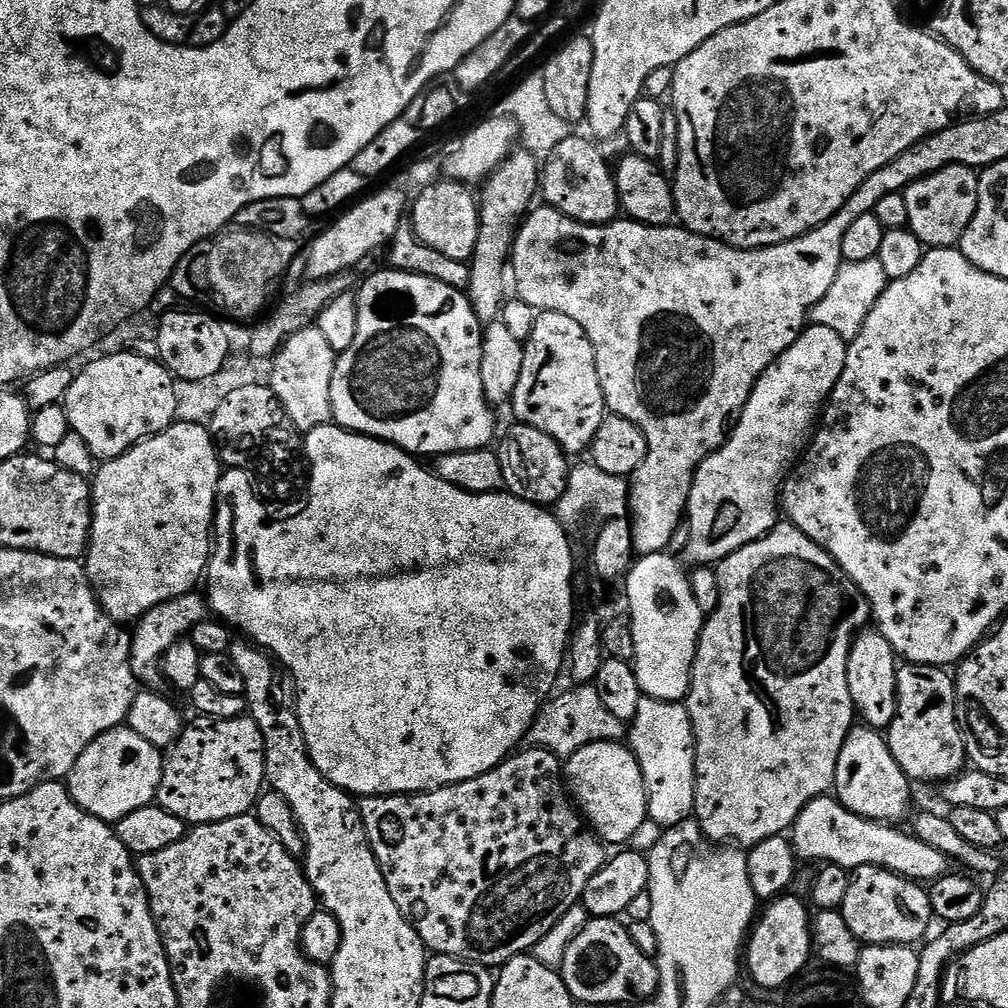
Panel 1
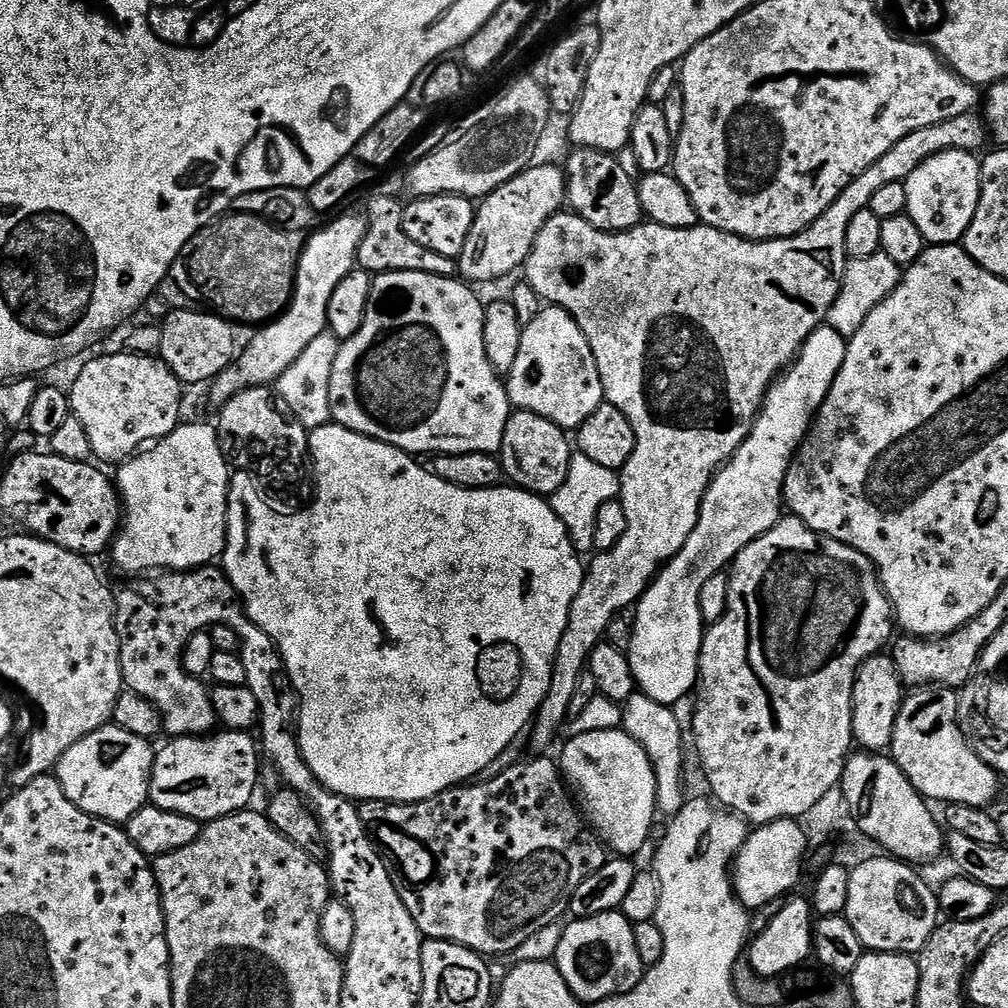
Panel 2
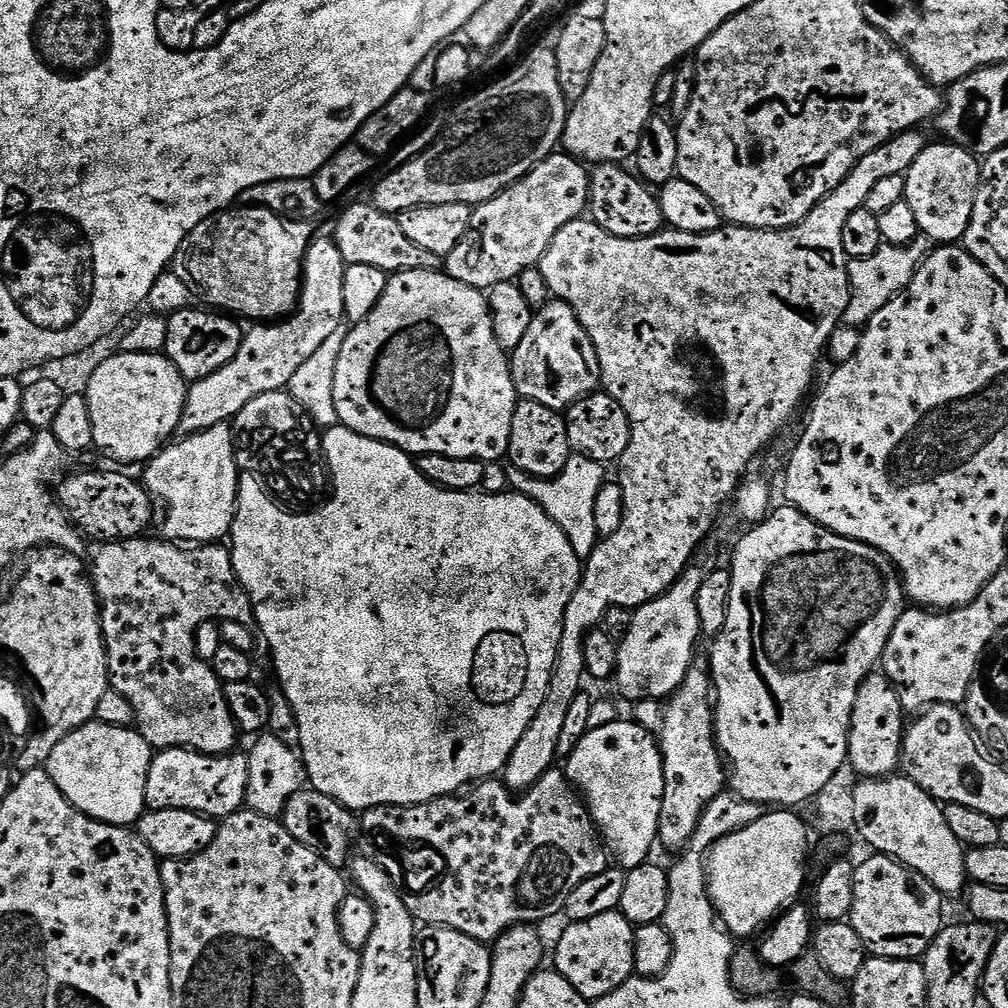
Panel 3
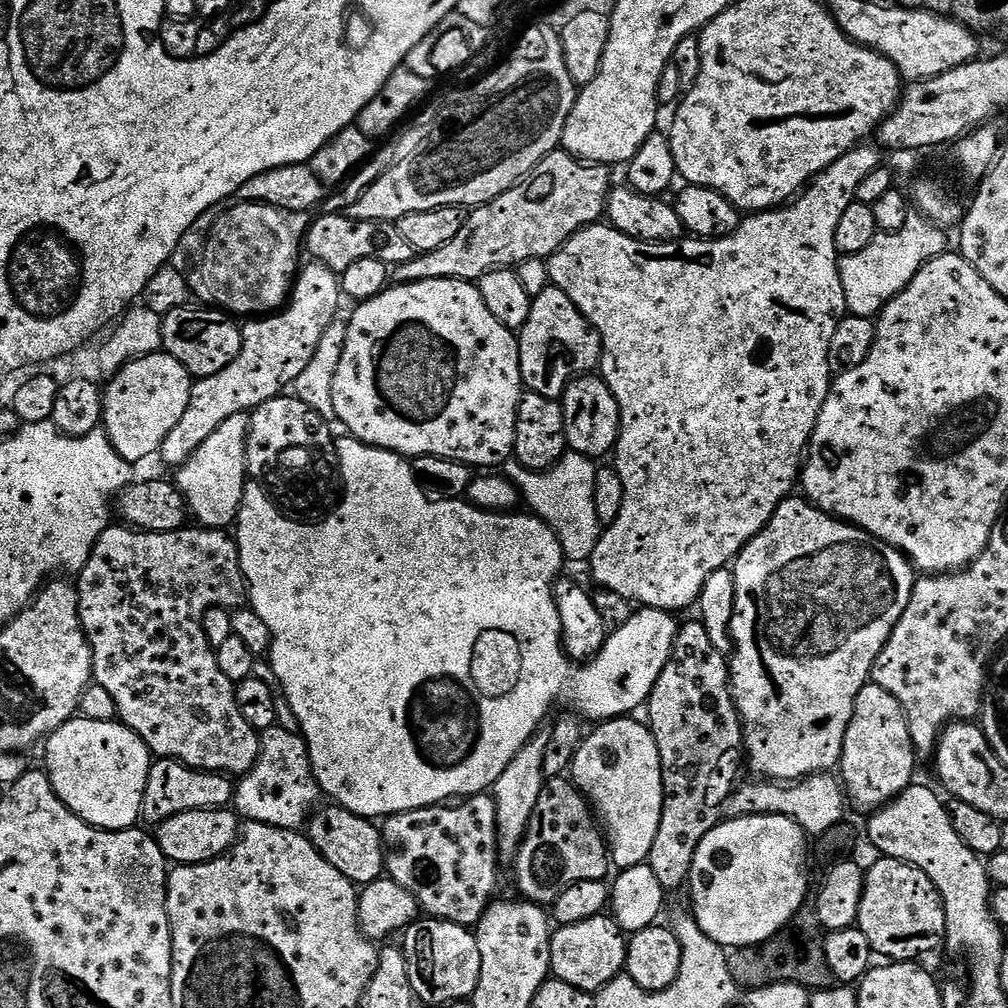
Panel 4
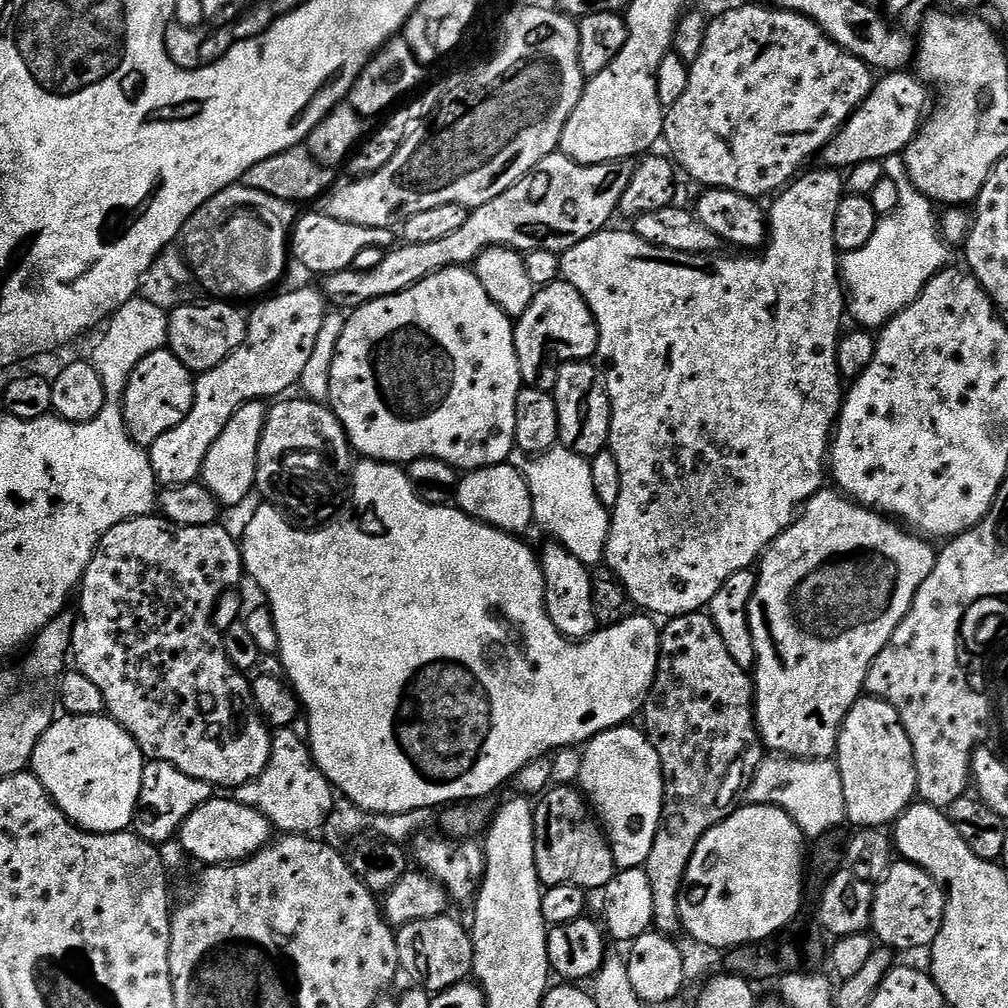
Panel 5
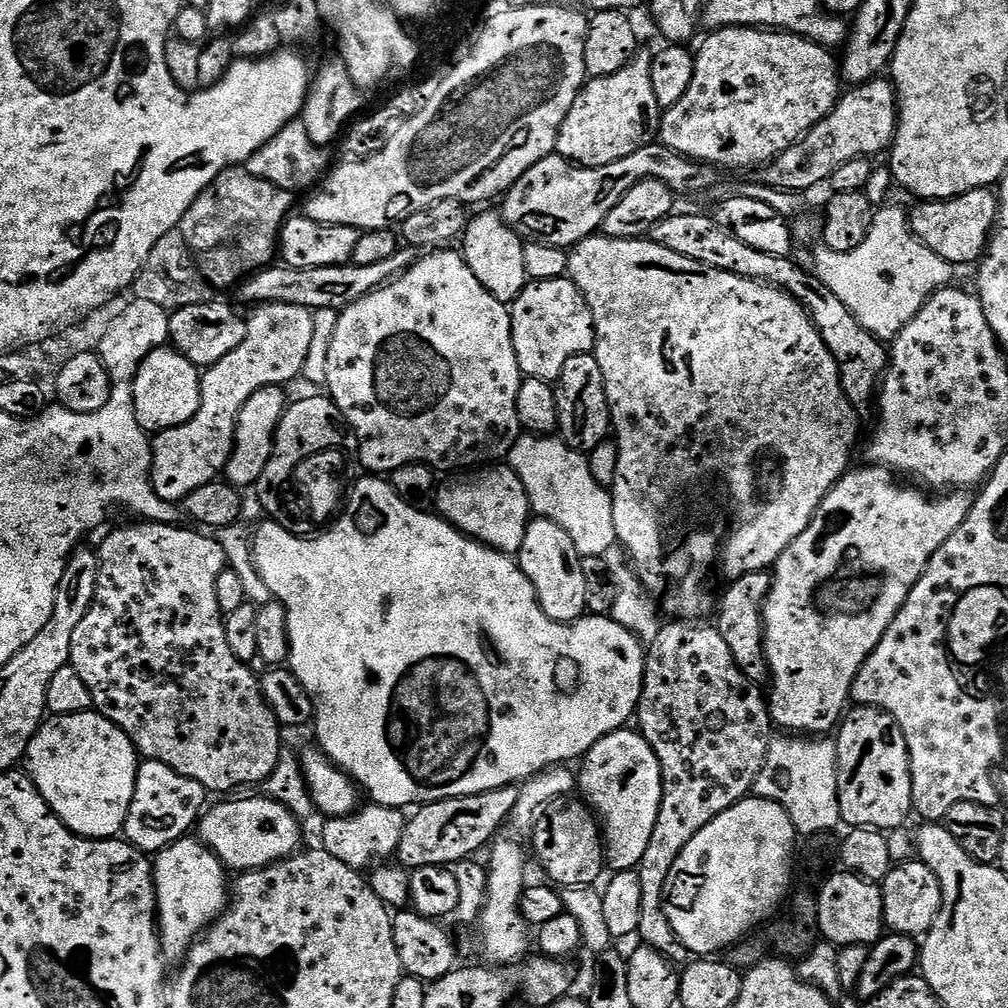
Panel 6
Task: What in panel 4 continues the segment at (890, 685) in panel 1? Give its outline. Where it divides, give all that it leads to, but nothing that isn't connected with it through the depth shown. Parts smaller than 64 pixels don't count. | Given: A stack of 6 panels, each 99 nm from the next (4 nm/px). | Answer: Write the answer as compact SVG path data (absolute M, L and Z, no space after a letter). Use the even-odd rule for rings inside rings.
M866 683L854 702L854 714L846 730L846 738L840 755L839 771L844 771L842 784L846 796L860 808L875 810L889 804L896 796L912 787L918 753L910 738L910 726L906 714L887 690L874 683Z

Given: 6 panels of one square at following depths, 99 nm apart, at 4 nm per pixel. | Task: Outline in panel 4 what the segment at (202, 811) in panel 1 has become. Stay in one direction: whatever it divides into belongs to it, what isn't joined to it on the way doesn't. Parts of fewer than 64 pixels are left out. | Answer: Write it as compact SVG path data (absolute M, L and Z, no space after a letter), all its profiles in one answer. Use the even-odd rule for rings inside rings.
M160 758L148 771L142 816L145 821L148 819L152 826L159 826L162 822L166 822L166 818L174 818L174 814L203 808L226 808L233 803L233 800L234 784L227 775L200 771L178 760Z

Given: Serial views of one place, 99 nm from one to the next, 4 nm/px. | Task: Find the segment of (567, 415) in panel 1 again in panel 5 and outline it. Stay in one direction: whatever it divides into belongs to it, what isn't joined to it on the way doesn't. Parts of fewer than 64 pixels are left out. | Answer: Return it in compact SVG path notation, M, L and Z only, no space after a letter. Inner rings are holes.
M562 278L556 280L553 284L547 284L544 288L537 288L534 298L530 302L530 306L526 310L526 314L522 314L515 321L514 331L516 333L516 353L518 354L518 362L520 363L520 379L525 385L540 386L545 382L543 380L551 381L554 373L562 364L569 364L571 360L587 360L591 361L596 354L596 347L600 341L600 329L596 327L596 319L592 316L592 311L587 302L582 298L582 294L578 294L578 290L574 290L574 286L570 286Z

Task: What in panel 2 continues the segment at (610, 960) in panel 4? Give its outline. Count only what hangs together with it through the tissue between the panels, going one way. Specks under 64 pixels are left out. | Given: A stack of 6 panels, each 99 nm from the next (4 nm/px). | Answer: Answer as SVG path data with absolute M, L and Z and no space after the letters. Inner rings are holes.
M617 910L606 914L594 914L594 918L572 918L564 924L562 942L558 942L558 950L554 957L557 970L566 978L566 986L570 986L573 994L585 1005L594 1006L611 996L621 996L638 986L646 971L642 958L638 958L638 945L634 943L634 925L627 920L623 911Z

